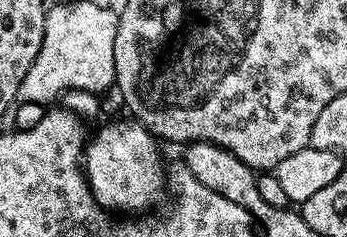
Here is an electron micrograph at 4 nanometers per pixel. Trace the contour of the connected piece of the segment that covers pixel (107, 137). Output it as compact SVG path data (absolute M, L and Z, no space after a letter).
M111 122L103 126L95 134L95 139L88 141L85 146L85 173L87 182L91 185L93 196L104 210L123 212L119 210L145 210L159 196L159 190L165 184L165 166L159 159L159 146L155 135L147 131L140 122Z

